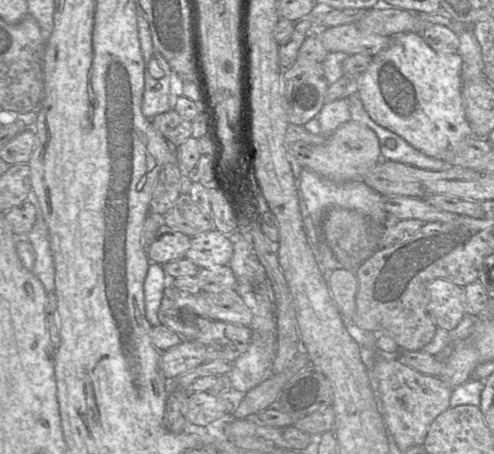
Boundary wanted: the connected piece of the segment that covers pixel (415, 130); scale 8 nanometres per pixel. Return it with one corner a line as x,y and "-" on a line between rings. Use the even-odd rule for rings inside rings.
413,32
398,33
390,36
389,45
376,55
372,56
371,62
367,69
359,75
357,93
363,103
365,110
374,122
396,133
405,139
411,146
425,155
441,159
442,152
449,144
460,141
466,137
473,136
463,106
461,68
462,58
458,53
447,55
439,54
424,41
421,34

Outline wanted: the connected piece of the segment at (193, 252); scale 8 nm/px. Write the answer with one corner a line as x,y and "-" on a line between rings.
215,228
190,238
190,246
185,258
201,268
228,265
233,254
233,244
229,235

